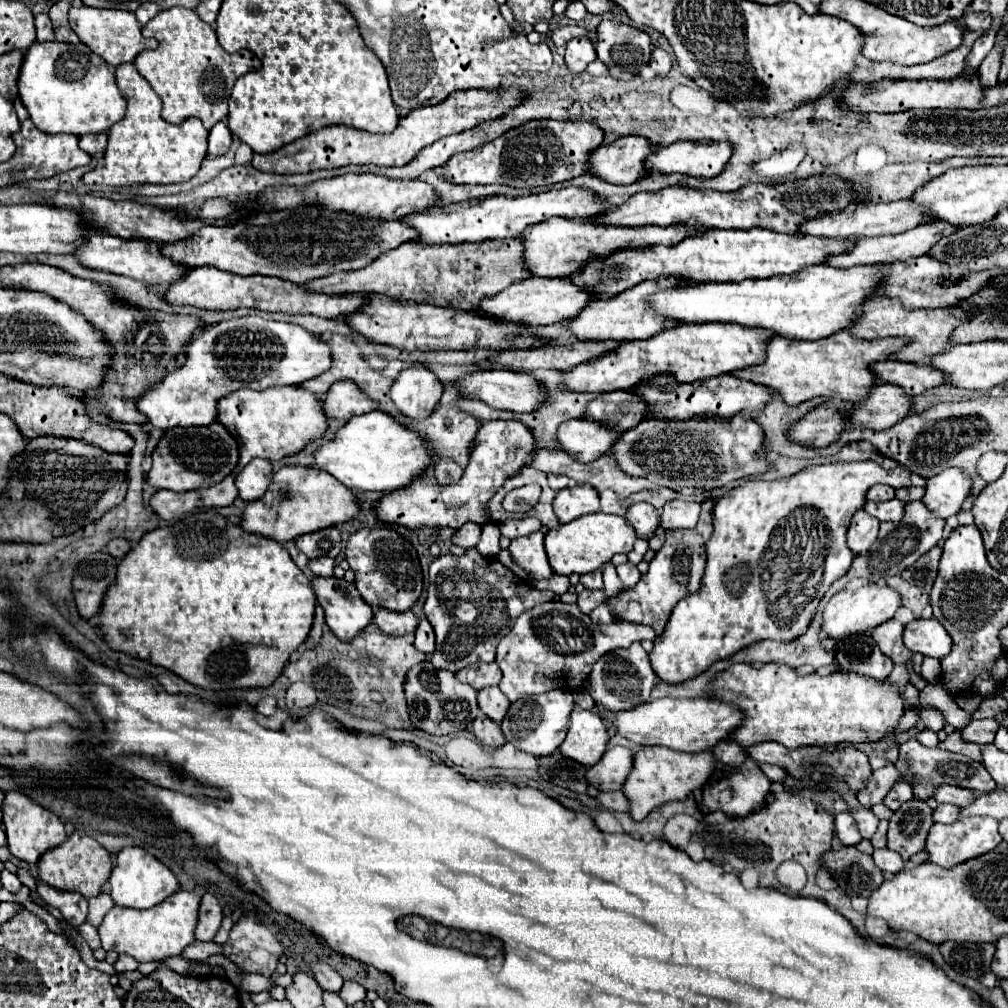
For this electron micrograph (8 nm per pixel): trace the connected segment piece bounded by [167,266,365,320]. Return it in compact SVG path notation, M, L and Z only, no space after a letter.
M213 266L189 268L187 274L173 282L167 292L167 302L171 304L191 304L205 310L235 310L235 308L257 308L263 312L287 312L287 314L315 314L321 318L351 316L361 306L365 306L365 296L359 294L323 294L311 292L307 286L293 284L281 278L269 276L239 276L223 272Z

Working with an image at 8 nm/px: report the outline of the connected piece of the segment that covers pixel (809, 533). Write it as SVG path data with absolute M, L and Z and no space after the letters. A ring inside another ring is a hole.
M833 462L809 466L783 480L745 482L719 498L713 508L715 532L705 544L707 568L703 586L675 606L665 632L655 638L653 650L649 652L657 678L665 684L679 684L705 672L713 662L725 660L755 642L791 642L807 632L821 598L829 586L849 570L855 558L845 544L845 534L853 514L863 506L867 490L879 482L891 488L907 488L911 486L909 476L911 472L905 466L885 470L875 462Z

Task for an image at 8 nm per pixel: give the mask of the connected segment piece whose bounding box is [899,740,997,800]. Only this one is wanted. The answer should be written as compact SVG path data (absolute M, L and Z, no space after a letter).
M907 740L905 744L899 746L899 758L903 762L907 762L909 772L913 776L911 788L913 788L913 796L919 800L927 800L933 798L933 788L941 786L941 784L953 784L959 788L969 788L973 792L993 792L997 788L997 784L993 782L993 778L989 776L989 772L985 770L983 764L963 756L963 754L953 754L941 748L925 748L921 746L917 740Z

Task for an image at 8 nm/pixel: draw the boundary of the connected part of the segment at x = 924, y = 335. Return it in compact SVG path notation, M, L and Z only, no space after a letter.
M871 298L867 304L863 304L863 316L861 320L849 328L849 332L855 332L855 336L873 340L873 338L885 338L885 336L909 336L913 338L911 344L907 344L899 354L893 354L893 360L901 362L915 362L915 364L927 364L931 356L943 354L947 346L951 344L951 330L955 330L959 324L973 318L971 314L963 312L961 308L939 308L939 310L907 310L903 308L899 298Z

